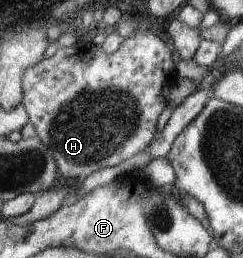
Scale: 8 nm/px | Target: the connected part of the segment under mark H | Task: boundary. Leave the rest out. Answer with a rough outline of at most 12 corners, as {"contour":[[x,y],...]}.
{"contour":[[151,31],[78,39],[24,75],[58,177],[154,141],[177,78]]}

